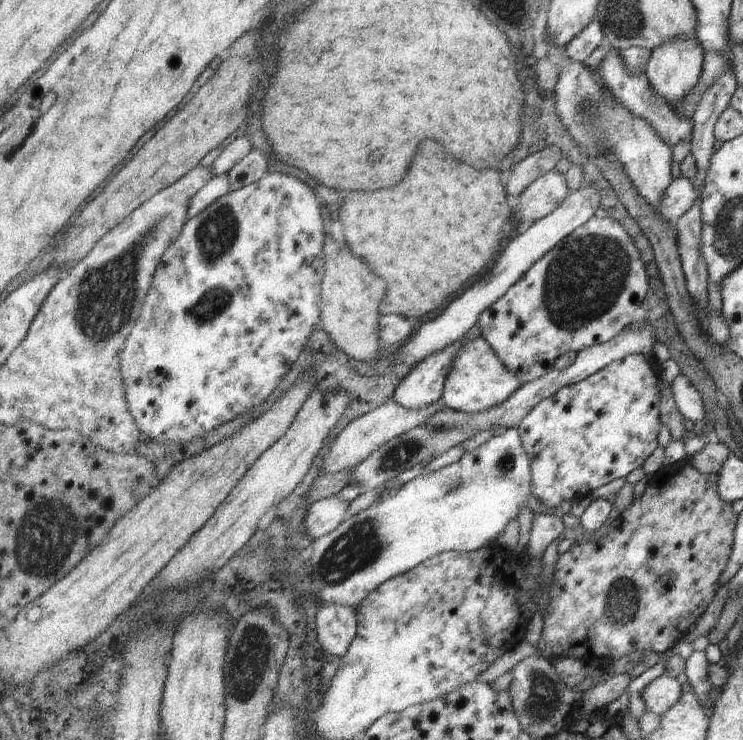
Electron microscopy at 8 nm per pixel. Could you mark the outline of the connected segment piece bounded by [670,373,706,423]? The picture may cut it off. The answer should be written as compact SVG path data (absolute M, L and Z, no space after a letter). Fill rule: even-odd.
M681 373L671 380L670 390L677 411L683 416L683 419L690 420L692 423L706 419L699 392L692 387Z

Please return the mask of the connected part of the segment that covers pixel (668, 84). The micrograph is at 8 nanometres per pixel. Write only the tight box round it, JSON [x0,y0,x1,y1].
[644,38,702,106]

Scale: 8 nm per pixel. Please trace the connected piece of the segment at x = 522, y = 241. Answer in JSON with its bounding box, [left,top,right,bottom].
[395,181,603,368]

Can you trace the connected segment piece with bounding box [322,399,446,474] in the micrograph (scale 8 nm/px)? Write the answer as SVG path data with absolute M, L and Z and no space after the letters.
M439 400L431 406L425 406L425 408L405 408L397 402L390 402L379 406L376 410L357 418L354 422L351 421L337 436L334 443L328 447L328 452L325 454L323 461L323 473L337 474L341 470L352 470L358 465L361 465L369 456L377 453L379 448L382 448L391 442L395 438L399 438L403 434L410 432L411 430L418 428L421 425L425 425L425 422L439 414L441 410L445 410L446 403L444 400Z

